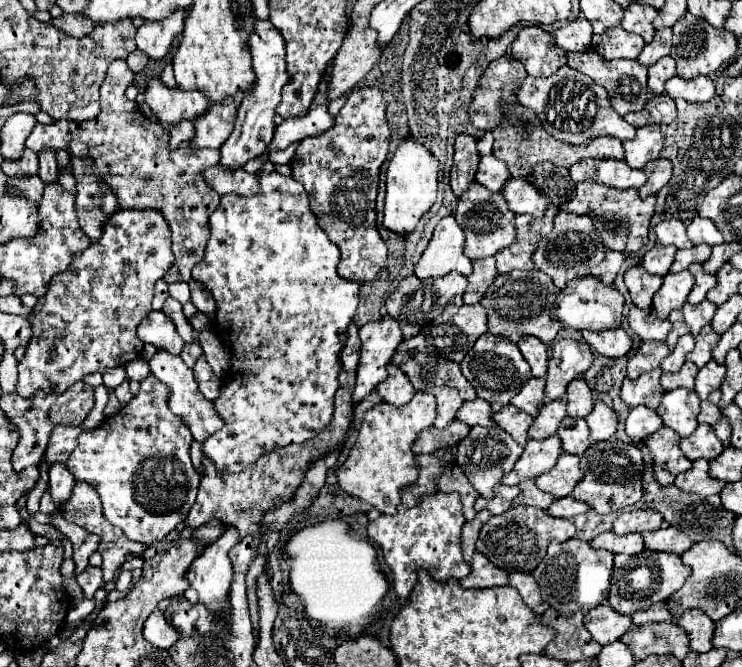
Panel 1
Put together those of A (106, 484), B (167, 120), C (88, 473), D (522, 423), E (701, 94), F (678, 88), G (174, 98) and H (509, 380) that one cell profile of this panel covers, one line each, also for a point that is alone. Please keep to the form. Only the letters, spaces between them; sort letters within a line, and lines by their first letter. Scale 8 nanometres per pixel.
A C
B G
D
E F
H

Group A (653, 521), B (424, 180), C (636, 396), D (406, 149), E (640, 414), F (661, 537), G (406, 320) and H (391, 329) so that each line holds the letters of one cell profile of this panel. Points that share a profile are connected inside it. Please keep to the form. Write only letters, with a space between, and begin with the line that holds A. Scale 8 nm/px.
A
B D
C
E
F
G
H

